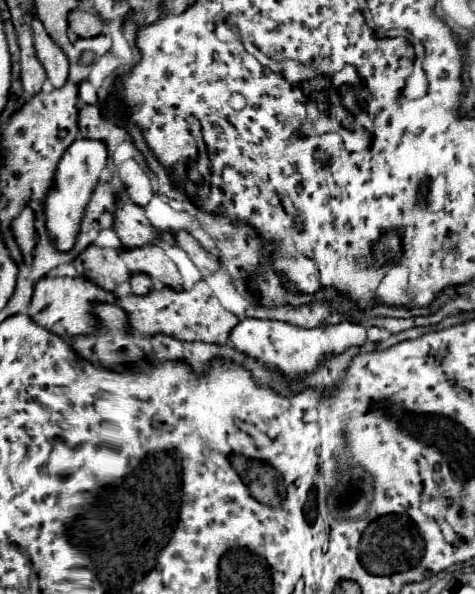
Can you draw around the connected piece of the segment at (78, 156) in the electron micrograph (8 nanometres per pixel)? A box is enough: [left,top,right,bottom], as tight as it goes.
[45,139,107,251]

